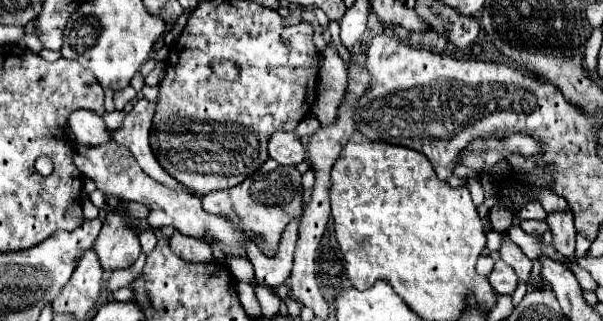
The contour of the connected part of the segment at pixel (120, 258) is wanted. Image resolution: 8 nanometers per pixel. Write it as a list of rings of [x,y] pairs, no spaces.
[[[107,212],[103,228],[93,244],[103,270],[129,268],[141,254],[139,236],[131,230],[129,218],[123,212]]]

